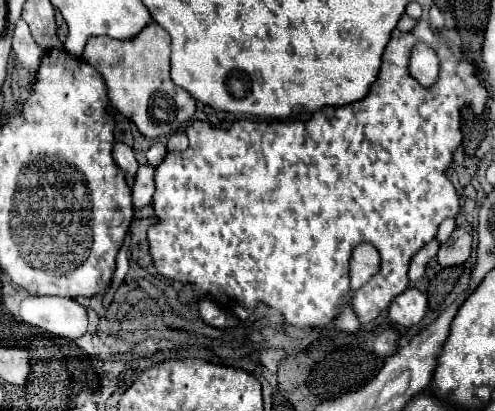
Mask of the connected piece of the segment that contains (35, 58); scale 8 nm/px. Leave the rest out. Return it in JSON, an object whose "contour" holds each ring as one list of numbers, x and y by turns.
{"contour":[[17,20,15,24,15,32,13,32,13,52,17,56,17,60,31,72,35,74,35,70,39,68,39,60,43,56,43,50,37,46,37,42,31,36,29,26,25,24,25,20]]}

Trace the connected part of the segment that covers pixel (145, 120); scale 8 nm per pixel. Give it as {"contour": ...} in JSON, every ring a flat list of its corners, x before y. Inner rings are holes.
{"contour":[[151,22,141,34,125,42,105,36,89,38,83,50,83,60,105,78,111,108,129,118,151,140,177,132,195,114,195,100,169,78,169,54,171,38,157,22]]}

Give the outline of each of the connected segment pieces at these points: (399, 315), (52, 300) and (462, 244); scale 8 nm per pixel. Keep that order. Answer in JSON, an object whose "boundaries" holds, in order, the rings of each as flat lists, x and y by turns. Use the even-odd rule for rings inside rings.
{"boundaries":[[[409,288,397,296,389,306,389,318,405,328,411,328,423,320,427,312,427,298,417,290]],[[31,296,21,306,25,316,39,316,43,320,41,324,51,328,53,336,65,338,69,344,87,332,87,308,73,298]],[[457,228,447,244,443,244,437,252,439,264,445,266,459,266,463,264,471,254,471,234,463,228]]]}

